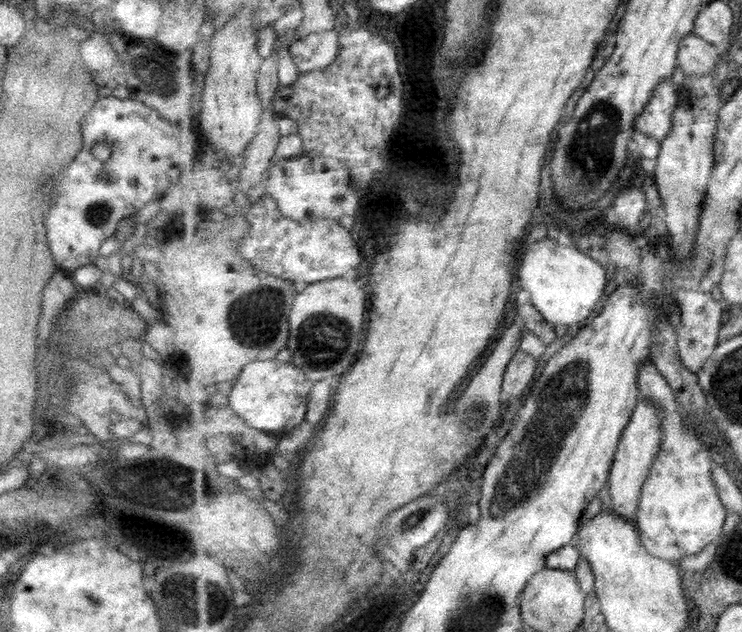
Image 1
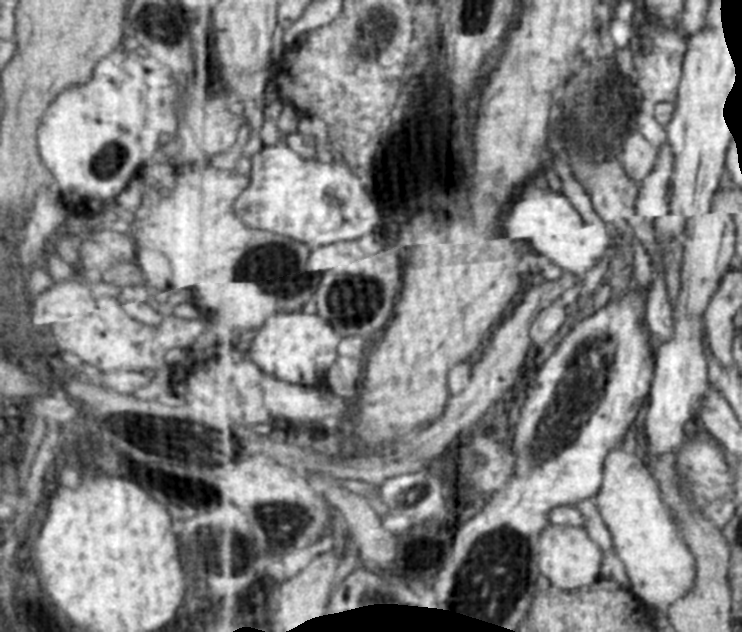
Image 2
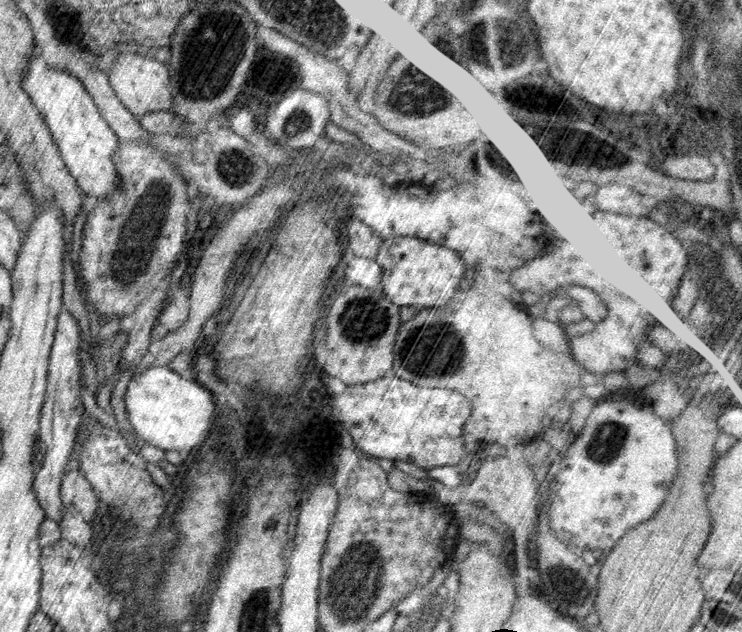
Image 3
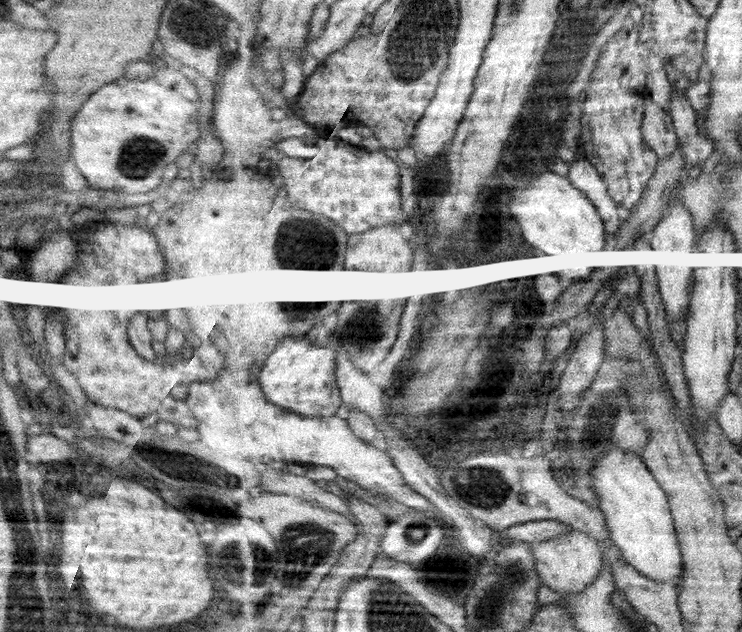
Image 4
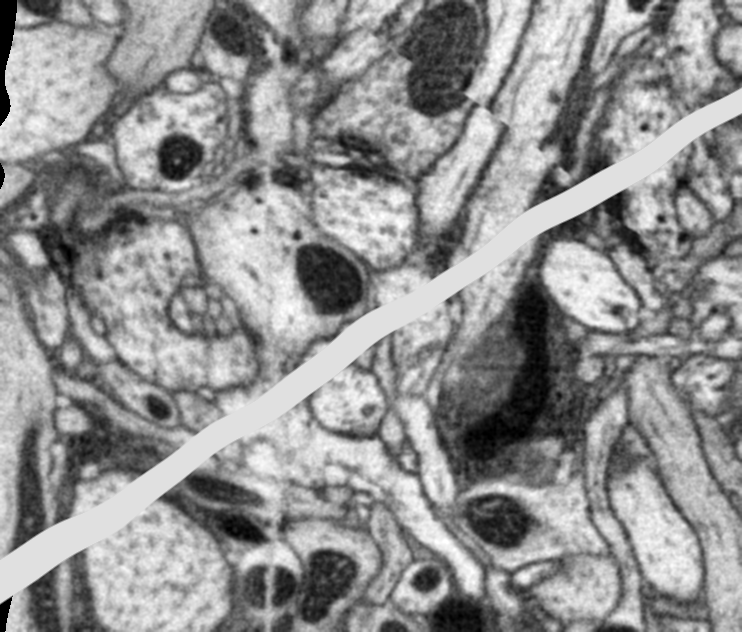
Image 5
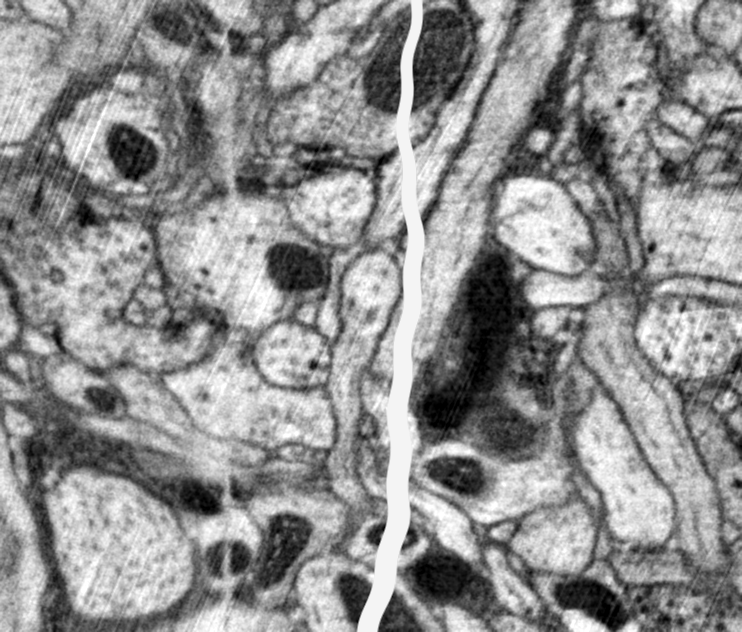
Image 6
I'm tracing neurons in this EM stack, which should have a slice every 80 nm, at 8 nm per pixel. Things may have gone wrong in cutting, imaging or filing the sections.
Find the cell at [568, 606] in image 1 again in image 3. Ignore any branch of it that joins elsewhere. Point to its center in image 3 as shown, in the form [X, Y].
[141, 85]

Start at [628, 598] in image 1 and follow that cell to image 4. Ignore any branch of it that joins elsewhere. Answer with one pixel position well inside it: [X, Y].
[640, 519]

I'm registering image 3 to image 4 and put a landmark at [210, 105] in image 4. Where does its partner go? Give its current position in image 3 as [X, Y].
[546, 511]

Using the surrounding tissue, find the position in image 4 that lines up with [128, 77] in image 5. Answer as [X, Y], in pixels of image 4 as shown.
[77, 68]

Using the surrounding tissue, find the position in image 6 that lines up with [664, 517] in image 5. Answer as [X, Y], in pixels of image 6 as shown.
[639, 481]

